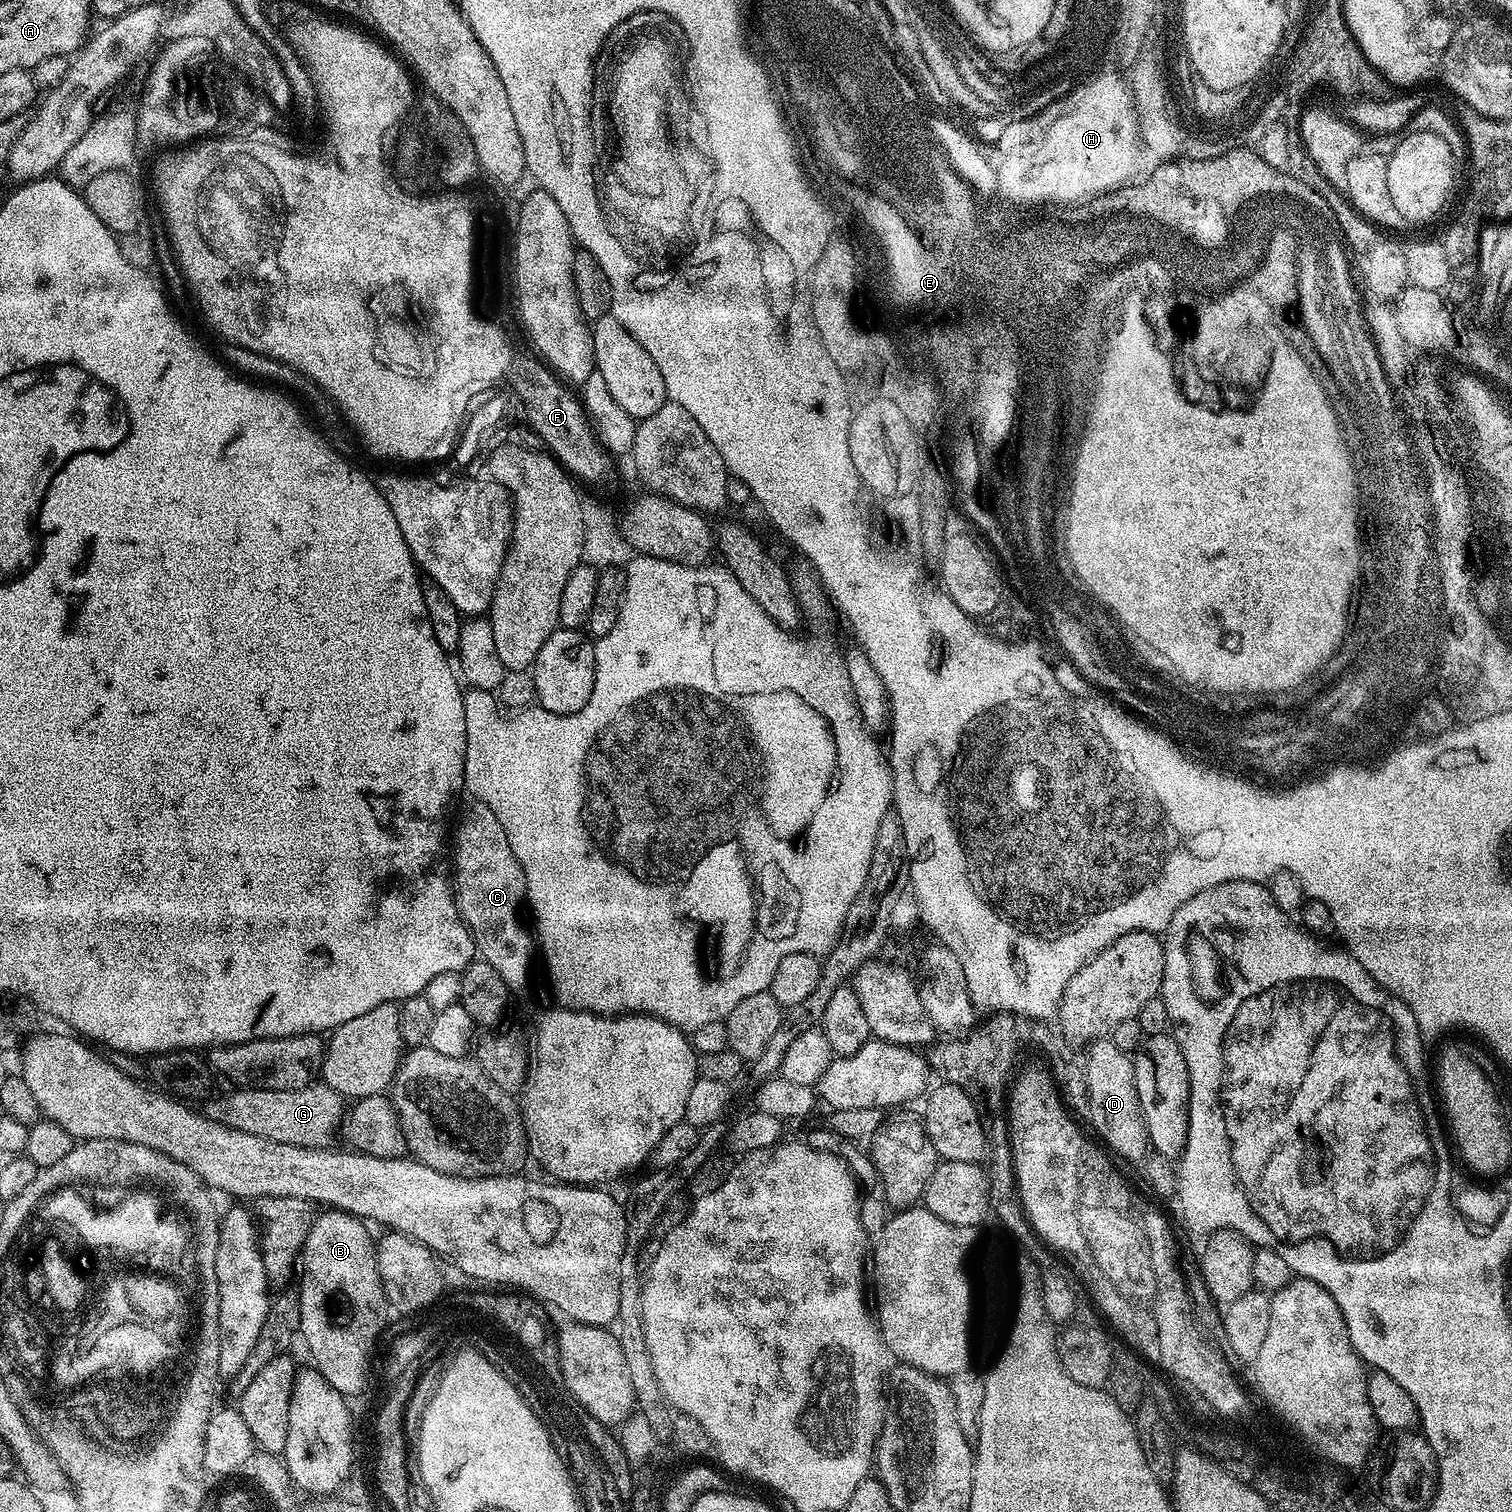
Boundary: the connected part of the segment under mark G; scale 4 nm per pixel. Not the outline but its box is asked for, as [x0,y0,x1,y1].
[202,1082,346,1148]

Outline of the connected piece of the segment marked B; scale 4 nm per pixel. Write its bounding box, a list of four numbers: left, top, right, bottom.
[298,1210,386,1392]

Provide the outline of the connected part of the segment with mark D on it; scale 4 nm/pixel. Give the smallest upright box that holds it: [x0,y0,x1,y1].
[1082,1038,1150,1161]

